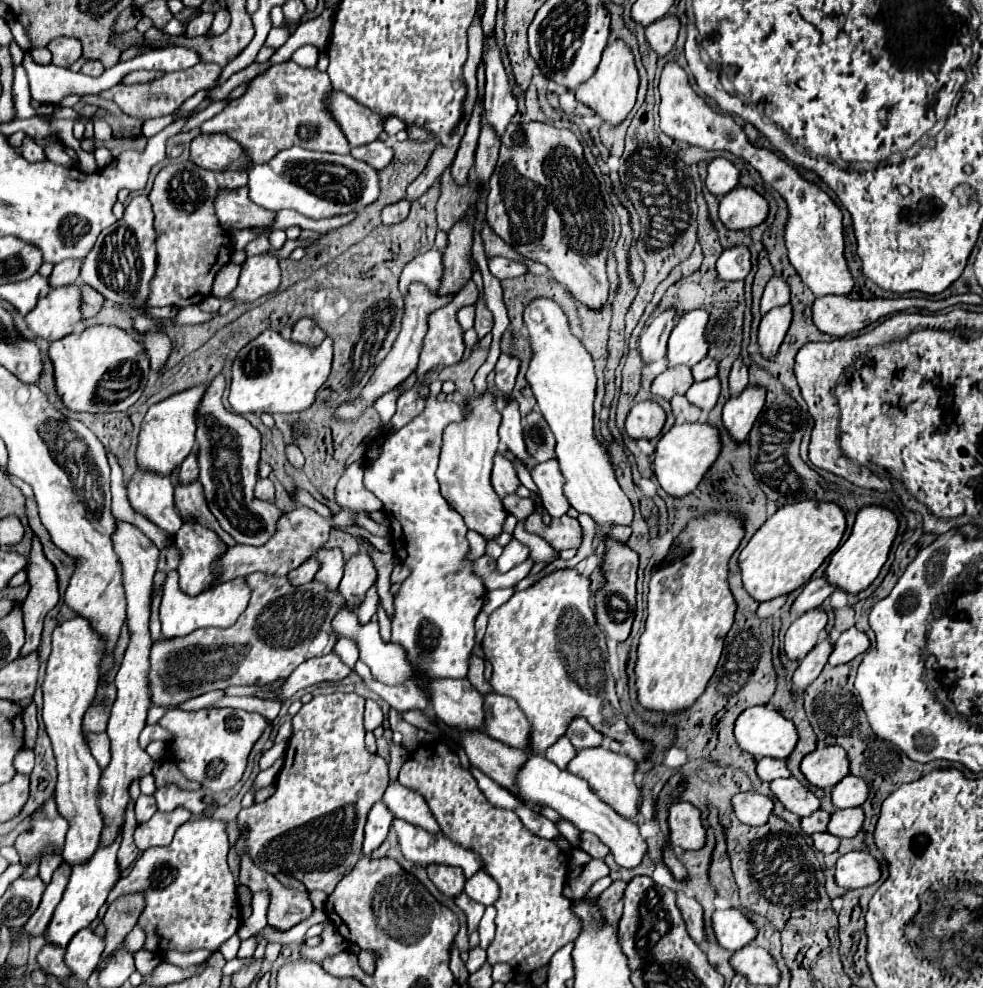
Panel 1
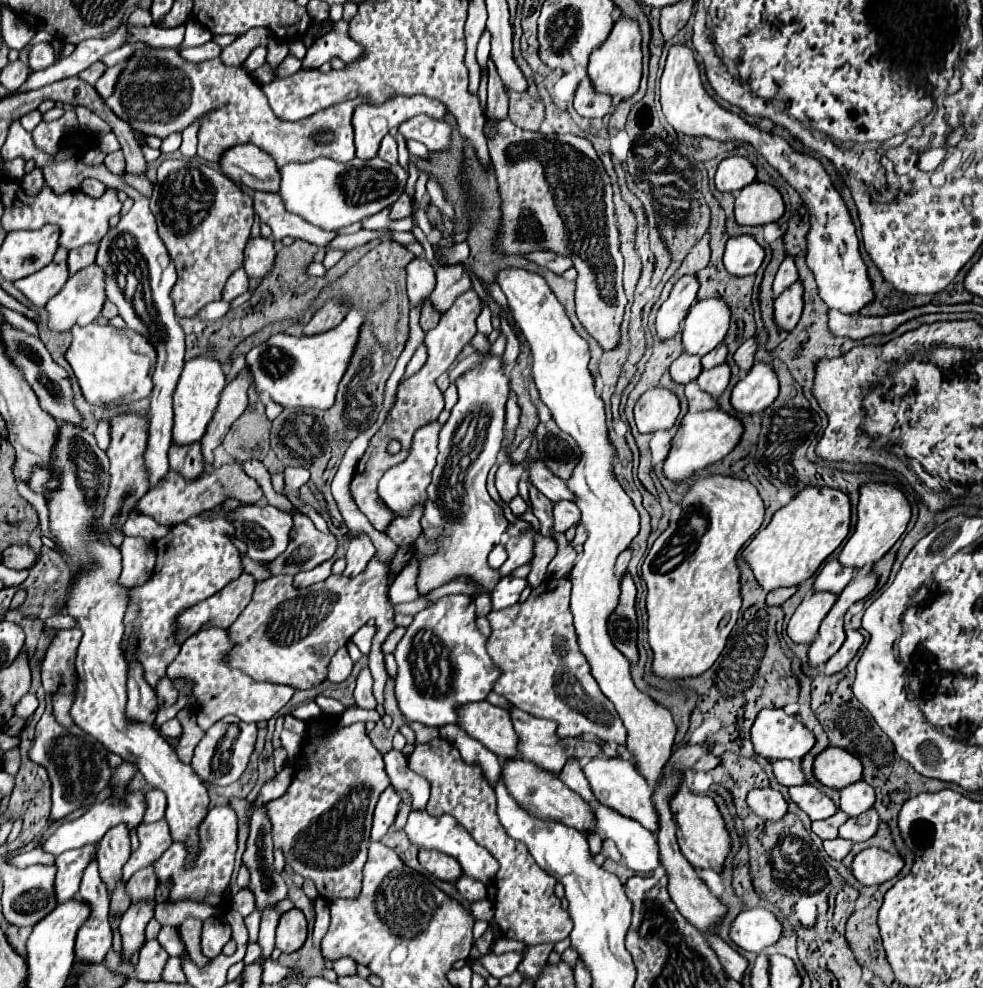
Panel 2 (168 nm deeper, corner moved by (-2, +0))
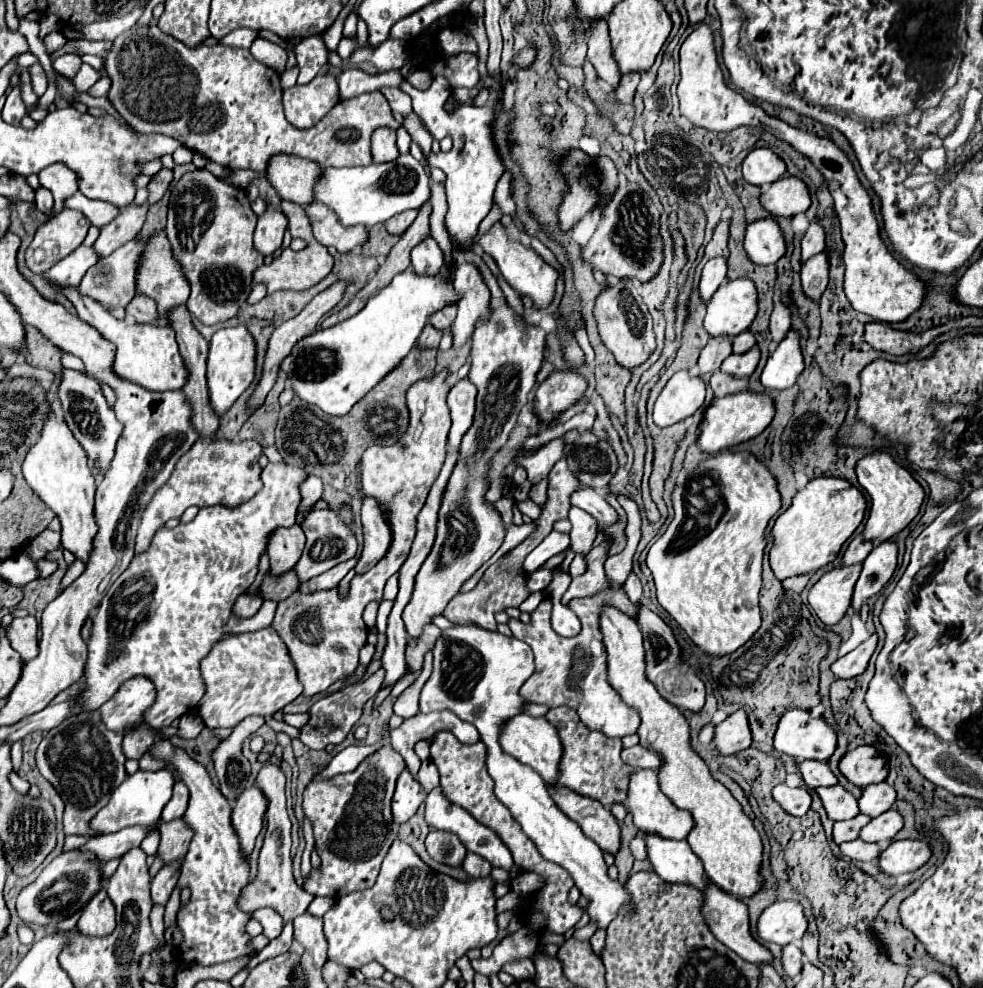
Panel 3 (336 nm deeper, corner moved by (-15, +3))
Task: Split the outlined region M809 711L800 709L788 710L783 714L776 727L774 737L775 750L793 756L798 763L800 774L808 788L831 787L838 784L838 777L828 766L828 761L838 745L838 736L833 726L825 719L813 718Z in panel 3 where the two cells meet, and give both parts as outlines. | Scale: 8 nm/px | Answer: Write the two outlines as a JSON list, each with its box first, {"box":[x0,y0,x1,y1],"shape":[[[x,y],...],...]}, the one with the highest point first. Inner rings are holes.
[{"box":[775,710,838,763],"shape":[[[788,710],[776,727],[775,750],[793,756],[797,763],[817,760],[828,763],[838,745],[833,726],[825,719],[813,718],[809,711]]]},{"box":[798,760,838,788],"shape":[[[804,760],[798,763],[800,774],[808,788],[831,787],[838,784],[838,777],[828,766],[828,763],[817,760]]]}]

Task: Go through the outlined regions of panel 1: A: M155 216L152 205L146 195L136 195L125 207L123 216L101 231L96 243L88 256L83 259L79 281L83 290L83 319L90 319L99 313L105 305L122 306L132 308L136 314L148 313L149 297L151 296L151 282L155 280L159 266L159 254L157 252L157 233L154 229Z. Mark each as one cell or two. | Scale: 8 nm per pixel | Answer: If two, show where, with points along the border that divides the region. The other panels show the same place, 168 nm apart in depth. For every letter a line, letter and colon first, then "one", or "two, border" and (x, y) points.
A: two, border (81, 284), (84, 283), (99, 292), (107, 302)

